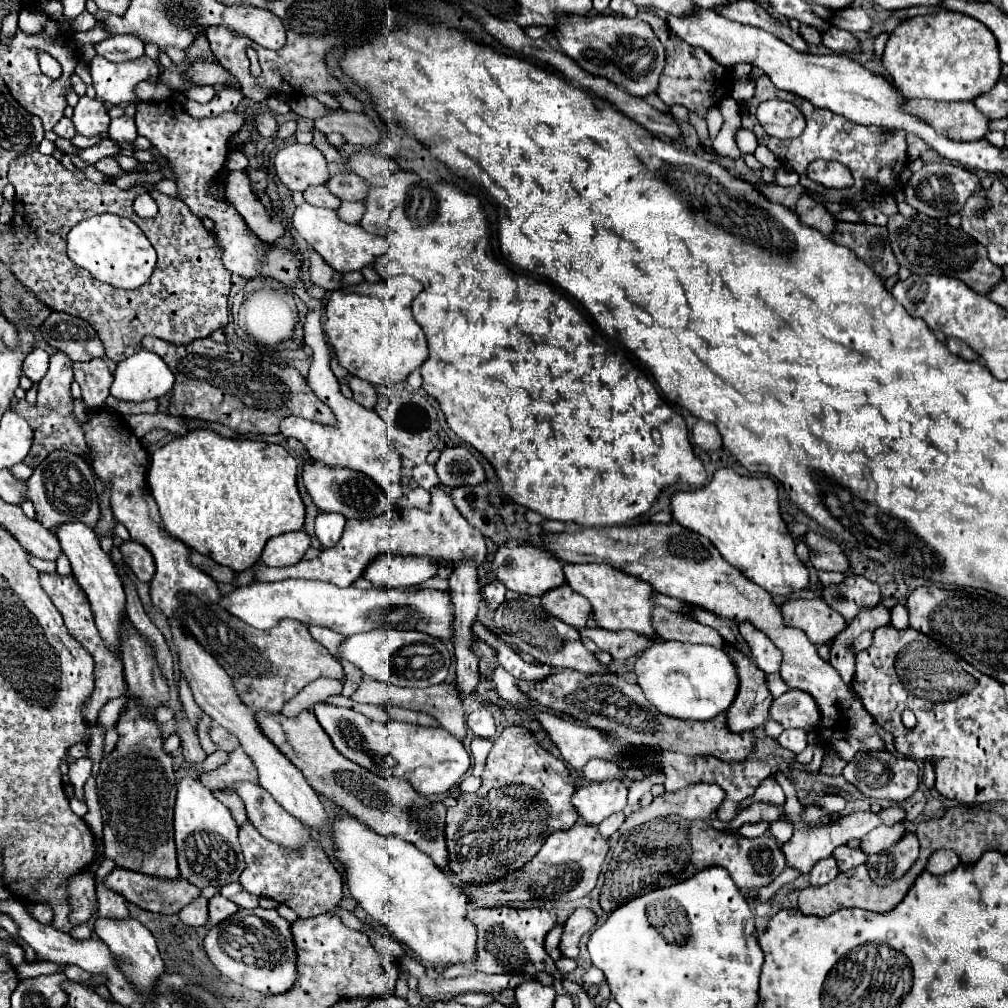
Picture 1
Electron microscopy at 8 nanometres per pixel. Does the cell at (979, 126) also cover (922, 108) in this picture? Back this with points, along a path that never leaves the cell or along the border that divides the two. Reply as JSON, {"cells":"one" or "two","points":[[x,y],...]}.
{"cells":"one","points":[[968,110]]}

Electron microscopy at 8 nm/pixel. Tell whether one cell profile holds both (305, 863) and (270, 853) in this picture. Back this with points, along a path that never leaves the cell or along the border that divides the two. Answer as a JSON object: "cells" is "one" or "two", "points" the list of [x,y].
{"cells":"one","points":[[288,857]]}

